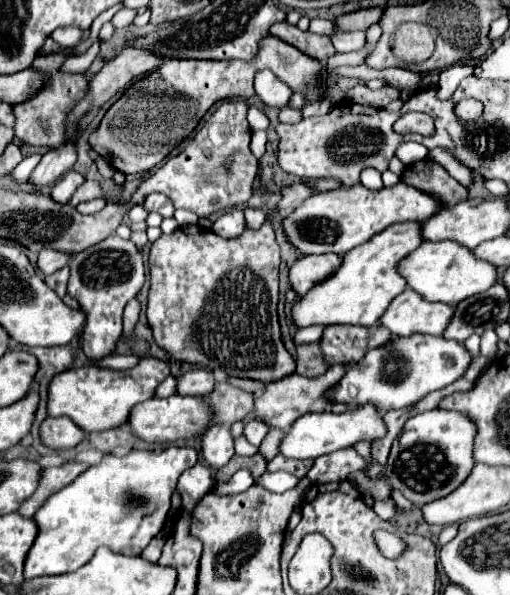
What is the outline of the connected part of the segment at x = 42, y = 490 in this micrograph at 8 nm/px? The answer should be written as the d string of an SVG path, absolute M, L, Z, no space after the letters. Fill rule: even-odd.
M66 462L64 466L58 466L58 468L44 468L42 480L38 484L38 492L34 496L30 496L30 500L26 500L26 504L22 504L22 508L18 512L26 518L32 518L36 514L36 510L52 494L56 494L58 490L62 490L64 486L74 482L86 468L88 468L88 464L82 464L82 462Z

